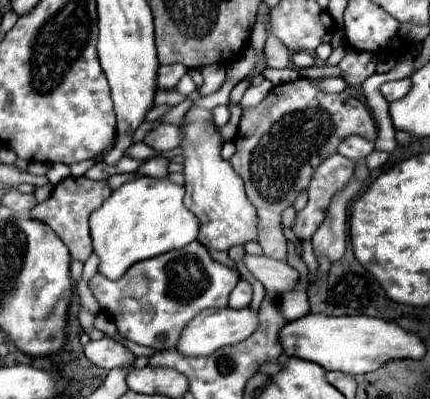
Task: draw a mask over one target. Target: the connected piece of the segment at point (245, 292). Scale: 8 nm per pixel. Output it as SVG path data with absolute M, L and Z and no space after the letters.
M241 276L239 278L239 284L233 288L231 292L231 298L229 298L229 308L233 310L241 310L241 308L247 308L249 302L253 298L253 286Z

